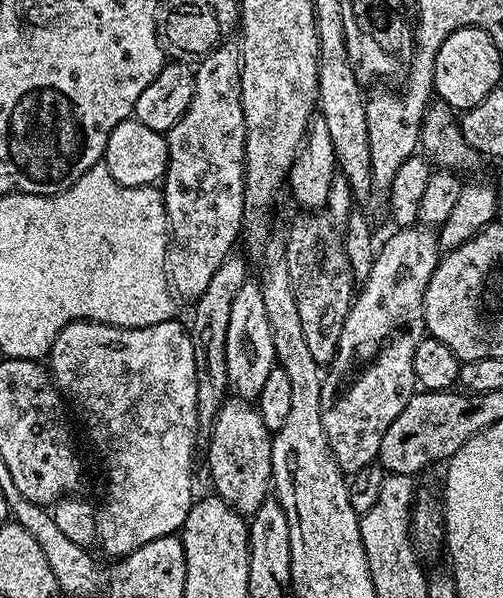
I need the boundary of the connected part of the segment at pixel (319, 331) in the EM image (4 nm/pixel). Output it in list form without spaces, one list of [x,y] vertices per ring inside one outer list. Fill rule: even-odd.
[[[299,213],[299,216],[291,223],[291,228],[285,231],[286,248],[287,248],[287,261],[289,265],[289,281],[291,282],[291,288],[293,293],[297,297],[297,314],[301,316],[301,329],[305,333],[305,342],[308,343],[309,349],[313,353],[313,361],[317,361],[321,365],[330,364],[337,353],[337,345],[341,341],[341,329],[345,325],[345,317],[349,313],[351,308],[351,300],[355,298],[357,294],[357,284],[354,279],[353,269],[351,268],[351,262],[349,257],[345,253],[343,248],[343,237],[340,228],[334,221],[332,221],[330,214],[327,213]]]

